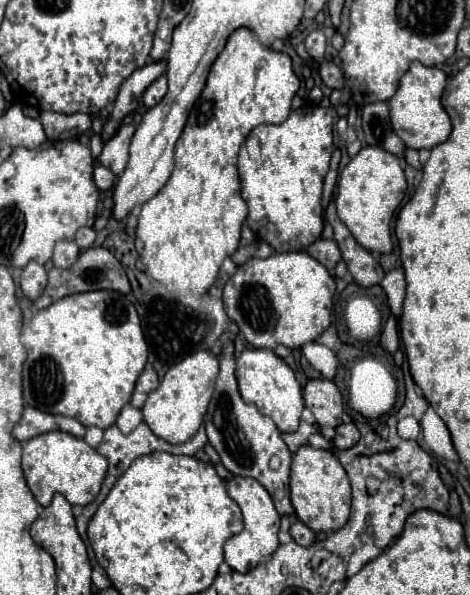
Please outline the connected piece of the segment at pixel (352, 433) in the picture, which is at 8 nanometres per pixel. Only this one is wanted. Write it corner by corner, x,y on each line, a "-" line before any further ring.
339,424
335,428
335,438
333,438
333,446
339,450
351,448
355,446
359,440
359,430
355,424

